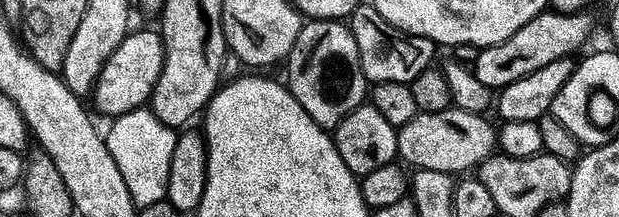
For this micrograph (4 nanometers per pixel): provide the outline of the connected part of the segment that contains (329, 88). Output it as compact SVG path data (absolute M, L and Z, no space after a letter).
M335 24L324 28L327 29L323 37L316 42L307 61L292 70L289 87L291 95L303 107L305 114L309 114L309 118L313 118L313 122L317 122L317 126L321 126L324 132L331 134L354 111L368 103L369 85L361 66L357 38L351 33L350 27Z

